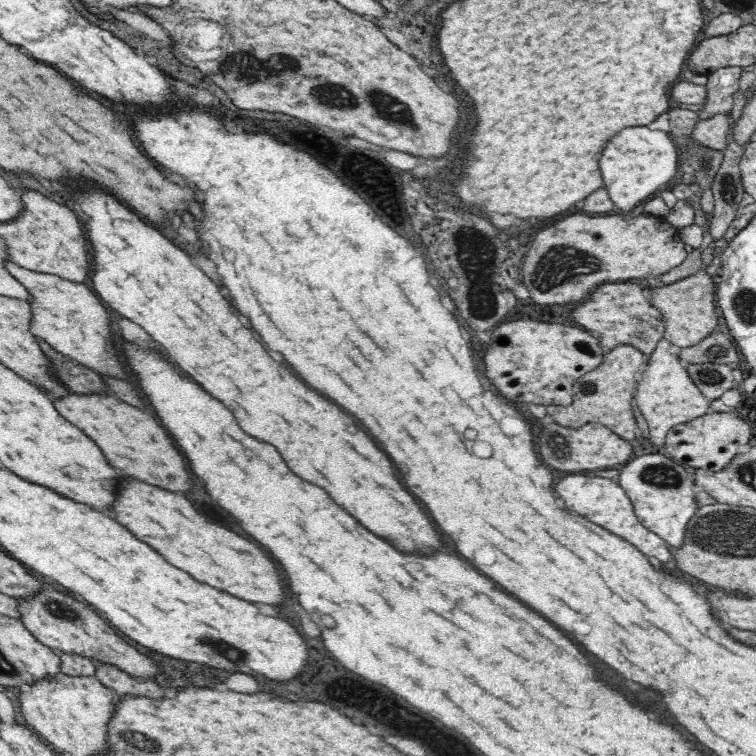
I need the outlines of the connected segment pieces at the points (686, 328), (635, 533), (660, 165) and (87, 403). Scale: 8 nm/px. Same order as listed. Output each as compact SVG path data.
M704 270L688 278L648 291L652 305L660 311L665 322L667 339L676 346L688 348L704 340L711 332L718 331L718 314L714 302L714 282Z
M582 474L580 476L566 476L556 486L556 494L562 500L566 500L568 508L574 508L580 516L586 516L587 520L593 524L600 525L616 536L627 540L647 557L654 556L664 563L674 557L669 551L669 544L639 522L631 500L626 496L624 489L618 484L614 484L612 480L600 478L600 476L582 476Z
M624 128L604 148L600 156L600 172L610 200L616 208L631 211L636 205L645 203L660 192L660 188L674 178L678 168L678 150L674 137L660 130L646 128Z
M72 394L52 400L56 410L72 424L76 424L86 436L90 436L106 460L114 468L122 468L126 476L134 476L142 482L172 490L186 492L192 488L190 472L186 470L184 456L176 450L166 430L146 412L116 400L110 394Z

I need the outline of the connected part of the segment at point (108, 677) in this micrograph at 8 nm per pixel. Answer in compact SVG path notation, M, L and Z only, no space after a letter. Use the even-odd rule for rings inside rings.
M94 662L95 677L108 688L116 691L117 696L123 697L124 695L136 694L136 696L148 696L148 698L162 698L164 692L158 684L148 682L148 680L136 679L131 677L122 669L100 662Z

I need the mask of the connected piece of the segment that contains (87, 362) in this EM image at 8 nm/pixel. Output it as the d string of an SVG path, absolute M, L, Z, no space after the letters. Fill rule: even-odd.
M11 261L6 262L4 266L30 293L31 331L40 340L45 340L52 348L80 364L84 362L84 366L88 368L128 380L126 368L120 362L112 340L110 316L100 304L100 300L96 300L96 296L84 284L74 284L71 280L64 280L53 274L34 272Z

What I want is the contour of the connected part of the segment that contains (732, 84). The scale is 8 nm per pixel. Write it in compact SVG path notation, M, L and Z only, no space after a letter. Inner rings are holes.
M732 66L720 68L707 75L707 99L702 110L697 112L700 121L732 110L734 94L740 88L738 81L741 74L742 67Z

